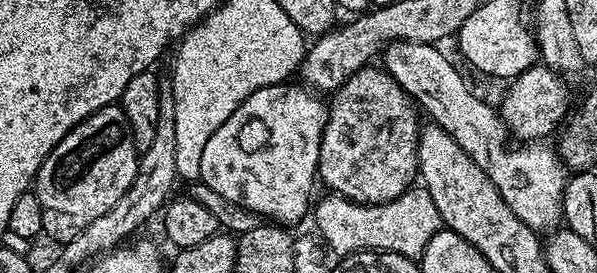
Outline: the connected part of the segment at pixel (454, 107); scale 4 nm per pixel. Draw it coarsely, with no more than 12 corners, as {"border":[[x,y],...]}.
{"border":[[393,41],[385,70],[529,229],[564,222],[547,141],[507,144],[502,114],[433,43]]}

